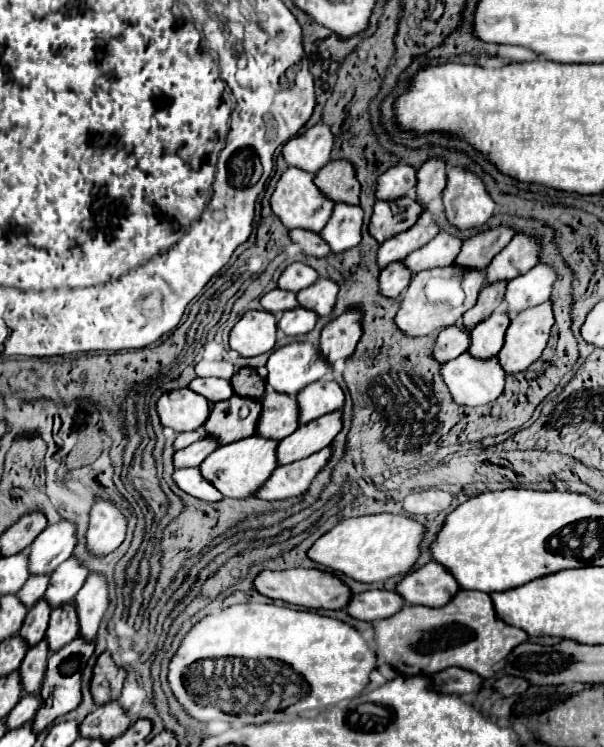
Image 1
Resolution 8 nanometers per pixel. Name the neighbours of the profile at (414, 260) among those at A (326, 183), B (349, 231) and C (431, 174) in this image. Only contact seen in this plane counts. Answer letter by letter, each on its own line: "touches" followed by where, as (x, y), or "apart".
A: apart
B: apart
C: apart

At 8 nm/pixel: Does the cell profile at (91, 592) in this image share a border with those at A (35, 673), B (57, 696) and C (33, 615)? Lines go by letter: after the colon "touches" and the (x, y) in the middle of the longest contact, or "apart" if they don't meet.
A: apart
B: touches (84, 640)
C: apart

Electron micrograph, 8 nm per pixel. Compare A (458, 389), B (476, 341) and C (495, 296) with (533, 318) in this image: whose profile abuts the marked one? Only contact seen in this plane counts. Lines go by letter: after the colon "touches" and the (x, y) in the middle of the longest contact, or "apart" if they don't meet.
A: touches (499, 365)
B: touches (504, 336)
C: apart

